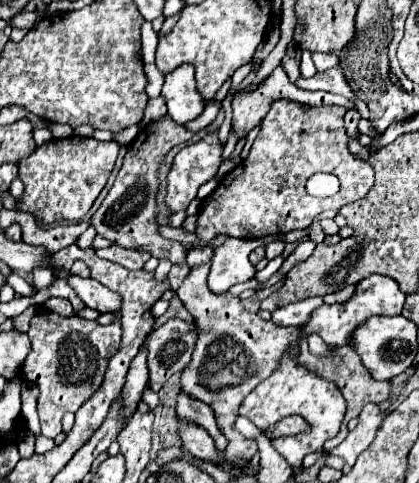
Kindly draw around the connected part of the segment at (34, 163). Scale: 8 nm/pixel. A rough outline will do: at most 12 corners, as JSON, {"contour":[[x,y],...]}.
{"contour":[[50,140],[18,162],[16,208],[36,224],[82,220],[120,146]]}

